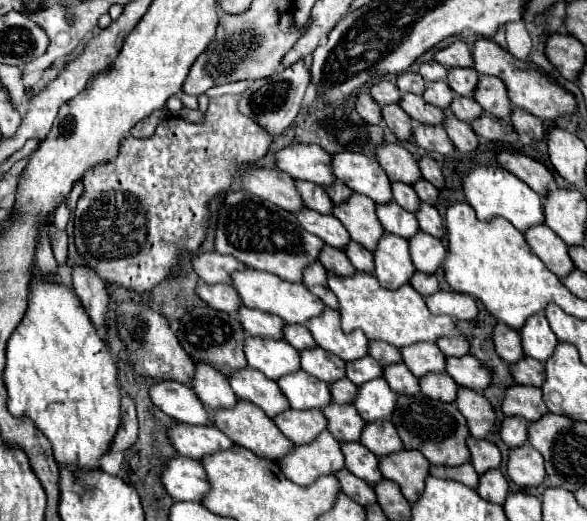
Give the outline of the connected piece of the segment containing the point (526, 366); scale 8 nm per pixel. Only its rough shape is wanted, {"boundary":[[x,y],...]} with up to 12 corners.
{"boundary":[[531,357],[513,363],[515,383],[541,387],[543,363]]}

